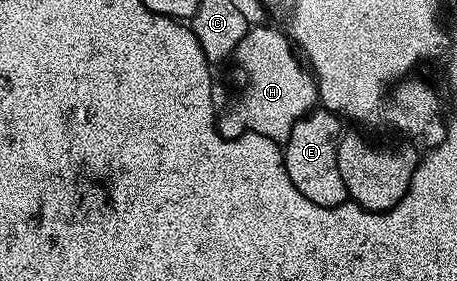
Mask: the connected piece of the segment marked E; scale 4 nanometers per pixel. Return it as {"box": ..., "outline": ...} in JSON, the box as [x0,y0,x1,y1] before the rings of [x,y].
{"box":[283,107,347,204],"outline":[[[324,107],[314,108],[302,121],[295,123],[291,135],[283,143],[287,175],[291,175],[291,183],[304,195],[306,201],[316,202],[317,193],[324,204],[346,204],[347,194],[345,184],[339,175],[337,162],[337,147],[343,136],[342,118]]]}

